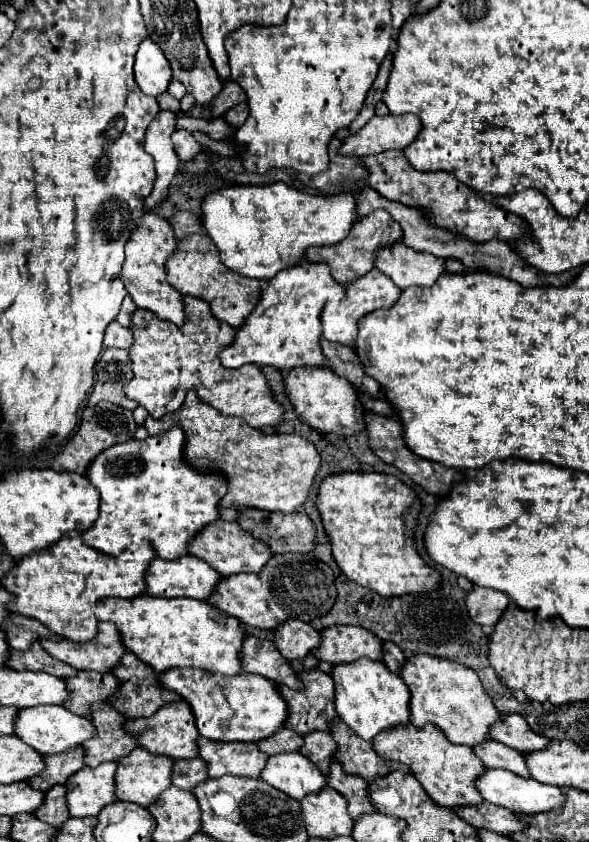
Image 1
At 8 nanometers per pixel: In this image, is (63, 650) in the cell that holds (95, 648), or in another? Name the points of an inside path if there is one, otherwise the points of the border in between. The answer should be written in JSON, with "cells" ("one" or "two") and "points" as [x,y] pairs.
{"cells":"one","points":[[79,646]]}

